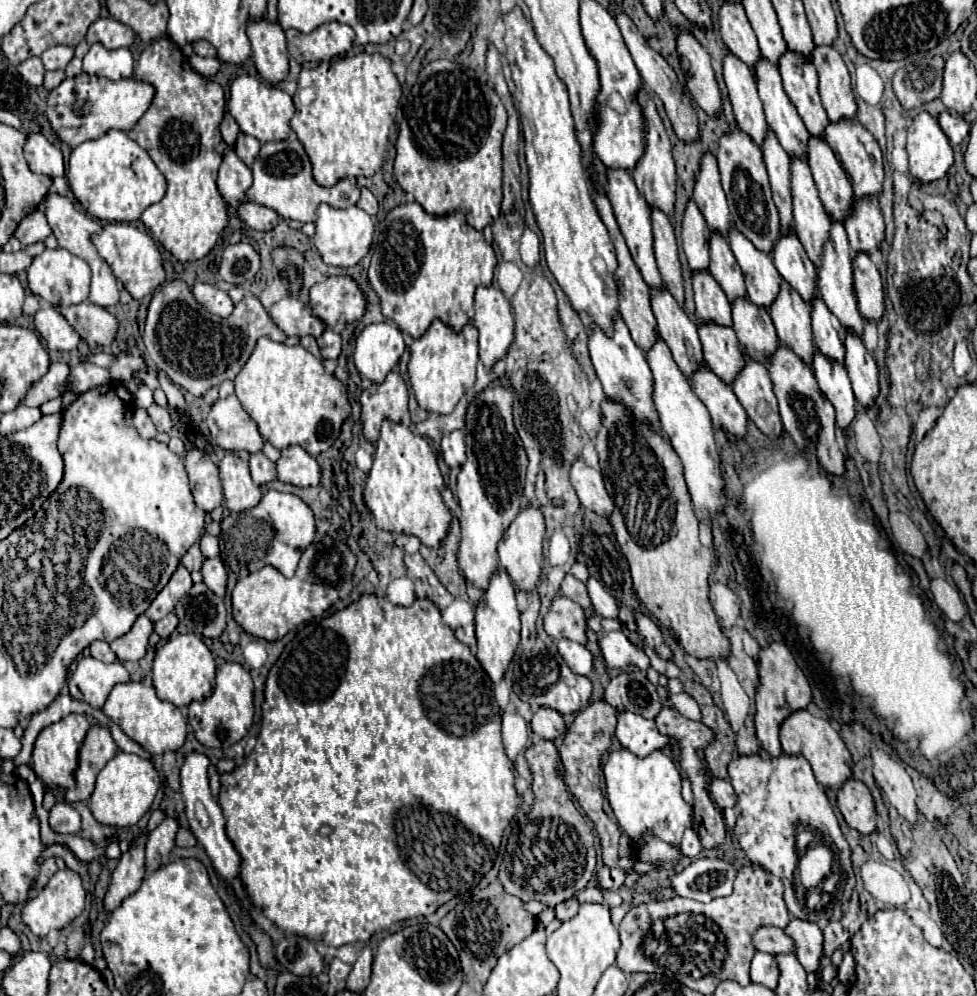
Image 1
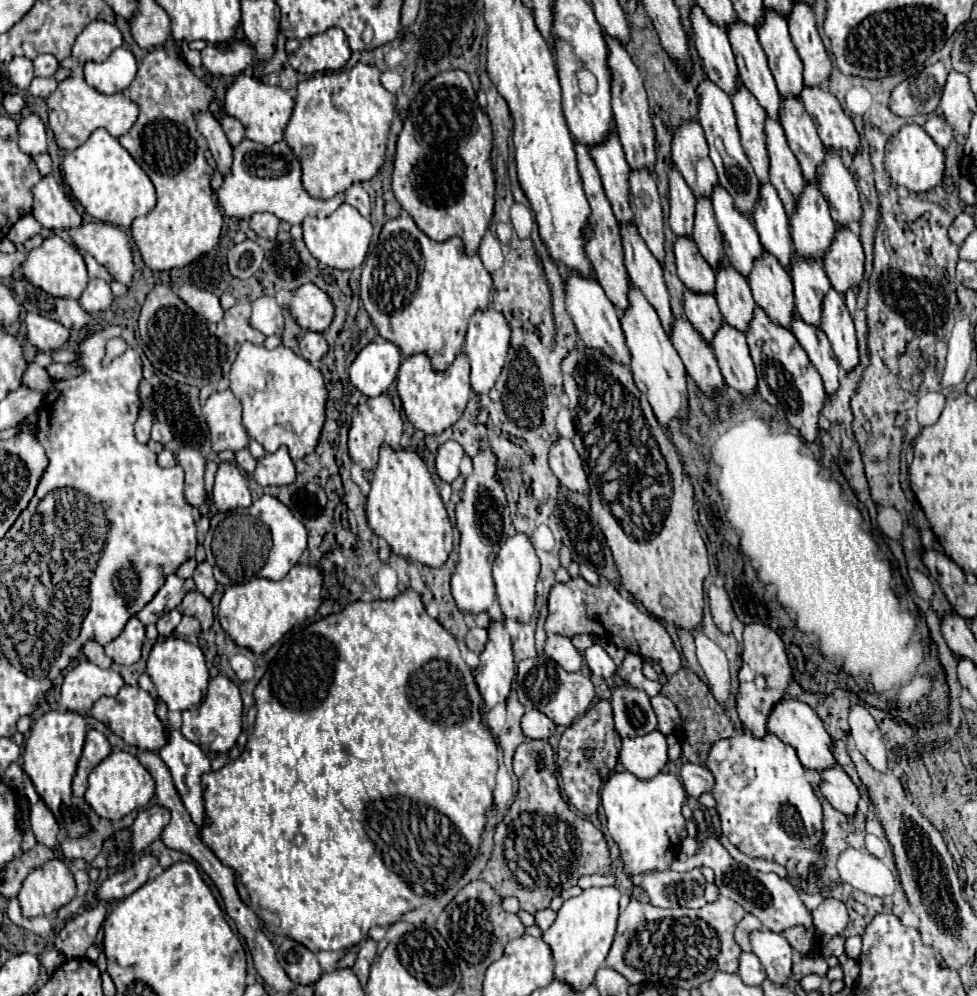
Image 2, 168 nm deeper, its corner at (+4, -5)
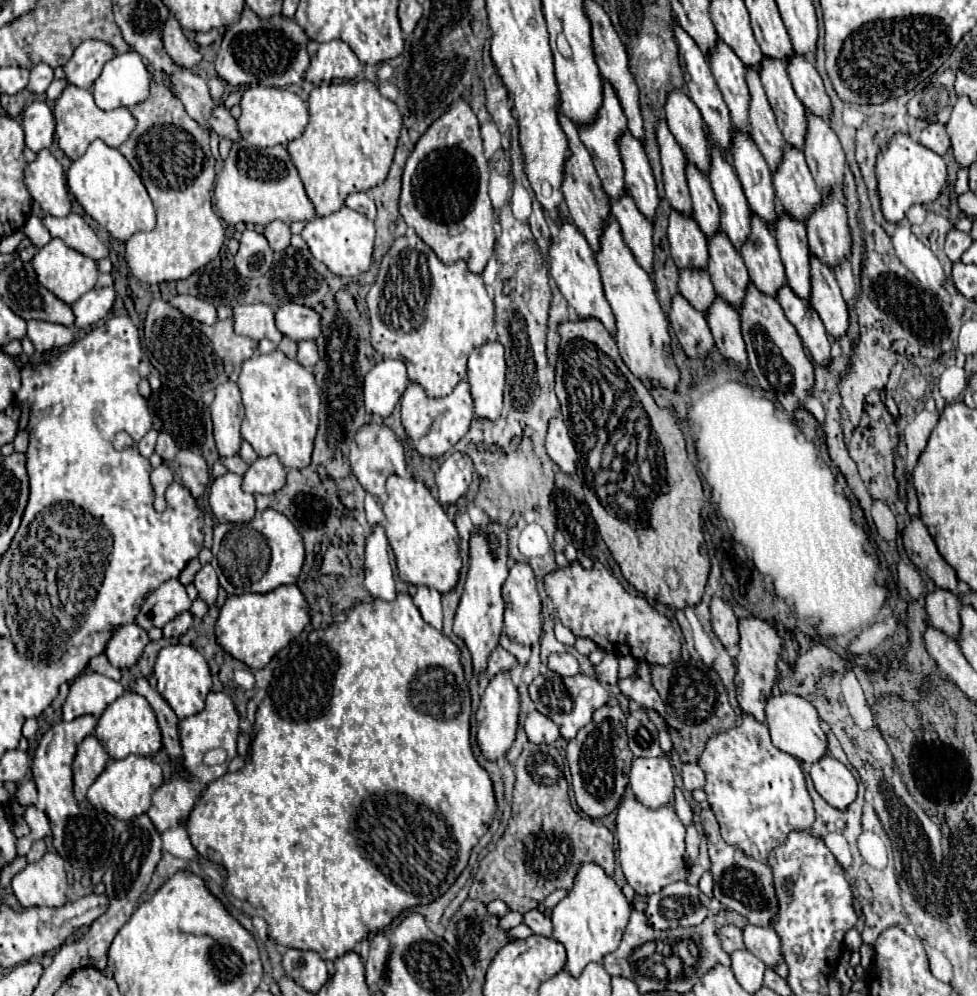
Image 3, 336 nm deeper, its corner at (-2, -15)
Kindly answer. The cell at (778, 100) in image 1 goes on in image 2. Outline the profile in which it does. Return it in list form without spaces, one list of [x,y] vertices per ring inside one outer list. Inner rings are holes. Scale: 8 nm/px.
[[[740,19],[728,25],[728,39],[738,63],[738,73],[744,85],[752,91],[752,95],[760,101],[770,117],[780,117],[780,93],[776,89],[774,77],[768,67],[768,57],[764,57],[764,49],[758,43],[756,29]]]

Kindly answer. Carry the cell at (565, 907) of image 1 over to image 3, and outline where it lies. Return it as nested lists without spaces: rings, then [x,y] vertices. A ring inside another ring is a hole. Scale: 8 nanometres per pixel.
[[[538,909],[528,911],[524,915],[524,923],[534,931],[534,935],[546,935],[546,937],[550,937],[552,929],[554,929],[554,925],[550,923],[550,917],[546,917],[544,913],[540,913]]]

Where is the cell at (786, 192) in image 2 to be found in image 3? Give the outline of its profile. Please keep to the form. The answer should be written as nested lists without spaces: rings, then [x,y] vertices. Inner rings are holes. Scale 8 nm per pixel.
[[[748,71],[748,87],[750,87],[750,123],[752,123],[752,139],[762,151],[770,171],[778,167],[778,159],[782,159],[782,143],[784,135],[778,131],[774,123],[774,111],[766,99],[766,91],[754,71]]]

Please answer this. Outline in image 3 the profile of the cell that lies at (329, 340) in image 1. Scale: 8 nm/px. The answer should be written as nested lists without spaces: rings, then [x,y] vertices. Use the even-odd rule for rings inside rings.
[[[300,341],[298,343],[298,363],[306,369],[312,369],[314,363],[318,363],[318,347],[314,341]]]

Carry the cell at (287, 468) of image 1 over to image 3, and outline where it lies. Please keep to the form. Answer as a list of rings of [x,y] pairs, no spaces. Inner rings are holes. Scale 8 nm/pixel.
[[[276,455],[270,457],[258,457],[250,465],[250,469],[244,473],[244,483],[242,489],[246,493],[276,493],[286,485],[286,469],[278,461]]]

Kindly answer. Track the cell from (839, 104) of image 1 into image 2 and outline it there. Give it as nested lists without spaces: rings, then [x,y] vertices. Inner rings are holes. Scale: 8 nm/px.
[[[794,1],[786,21],[790,27],[790,37],[804,63],[804,81],[816,81],[816,85],[824,83],[830,75],[830,59],[818,35],[810,5]]]

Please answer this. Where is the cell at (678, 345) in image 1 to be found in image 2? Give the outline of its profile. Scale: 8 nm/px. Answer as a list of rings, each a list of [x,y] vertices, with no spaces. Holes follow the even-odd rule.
[[[622,223],[620,237],[622,237],[622,247],[624,247],[624,265],[630,275],[630,281],[644,293],[644,297],[648,297],[664,329],[668,331],[668,325],[672,325],[674,315],[670,311],[668,289],[662,277],[662,265],[652,255],[652,251],[640,237],[634,223]]]

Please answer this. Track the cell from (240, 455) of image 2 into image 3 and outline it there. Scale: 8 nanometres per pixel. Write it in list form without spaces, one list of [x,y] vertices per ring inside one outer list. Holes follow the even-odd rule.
[[[240,455],[226,457],[226,459],[222,459],[222,463],[226,465],[228,471],[232,471],[232,473],[236,473],[236,475],[244,475],[244,473],[246,473],[246,467],[248,467],[248,465],[242,461]]]

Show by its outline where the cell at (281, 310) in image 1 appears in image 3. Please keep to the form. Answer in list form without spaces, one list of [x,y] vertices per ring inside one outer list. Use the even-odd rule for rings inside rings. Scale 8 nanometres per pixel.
[[[266,303],[238,305],[234,307],[234,329],[238,335],[250,337],[254,341],[270,339],[274,343],[280,343],[284,335],[278,331],[274,315],[276,311]]]

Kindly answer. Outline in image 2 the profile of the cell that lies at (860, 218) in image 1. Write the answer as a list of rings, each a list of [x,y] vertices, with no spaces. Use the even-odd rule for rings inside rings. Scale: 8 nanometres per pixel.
[[[824,147],[824,161],[816,167],[818,187],[830,205],[830,215],[840,225],[848,225],[850,221],[860,221],[860,201],[858,189],[844,167],[836,149]]]

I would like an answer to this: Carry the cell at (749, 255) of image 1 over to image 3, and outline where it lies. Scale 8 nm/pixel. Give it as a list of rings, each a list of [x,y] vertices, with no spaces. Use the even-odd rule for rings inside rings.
[[[714,147],[710,183],[720,205],[720,227],[730,235],[734,247],[742,247],[750,237],[750,207],[732,163]]]

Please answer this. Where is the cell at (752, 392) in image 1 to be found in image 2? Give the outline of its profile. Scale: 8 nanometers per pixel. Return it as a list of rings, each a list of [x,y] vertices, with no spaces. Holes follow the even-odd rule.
[[[722,321],[720,329],[714,333],[712,349],[716,353],[724,381],[744,395],[754,393],[756,371],[748,353],[748,343],[744,341],[744,333]]]

